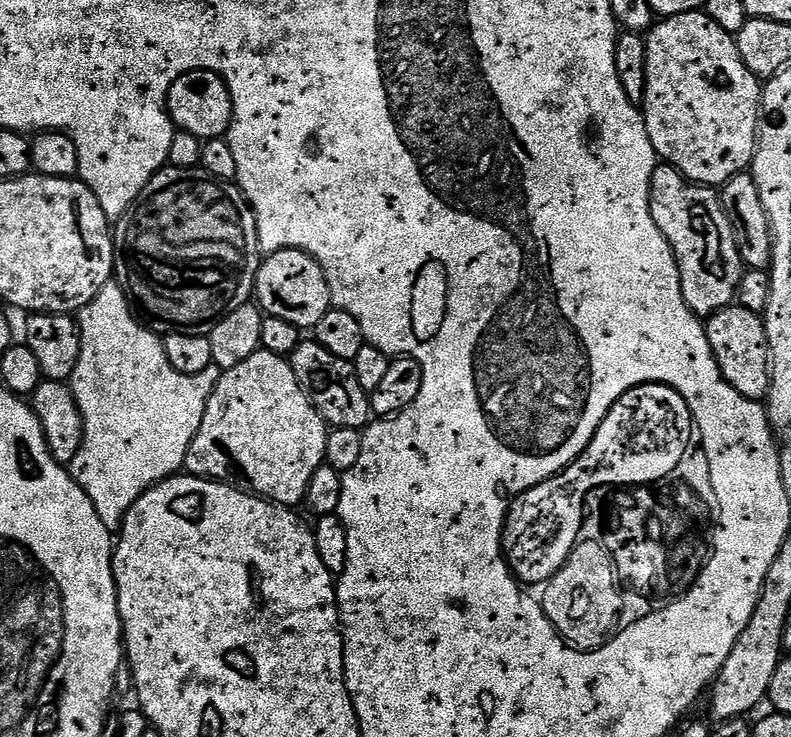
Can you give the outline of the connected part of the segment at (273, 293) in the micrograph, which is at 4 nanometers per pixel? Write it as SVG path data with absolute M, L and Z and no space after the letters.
M278 250L267 253L261 259L256 275L254 300L261 312L294 322L302 330L312 330L332 307L330 286L322 266L310 254L302 250Z

